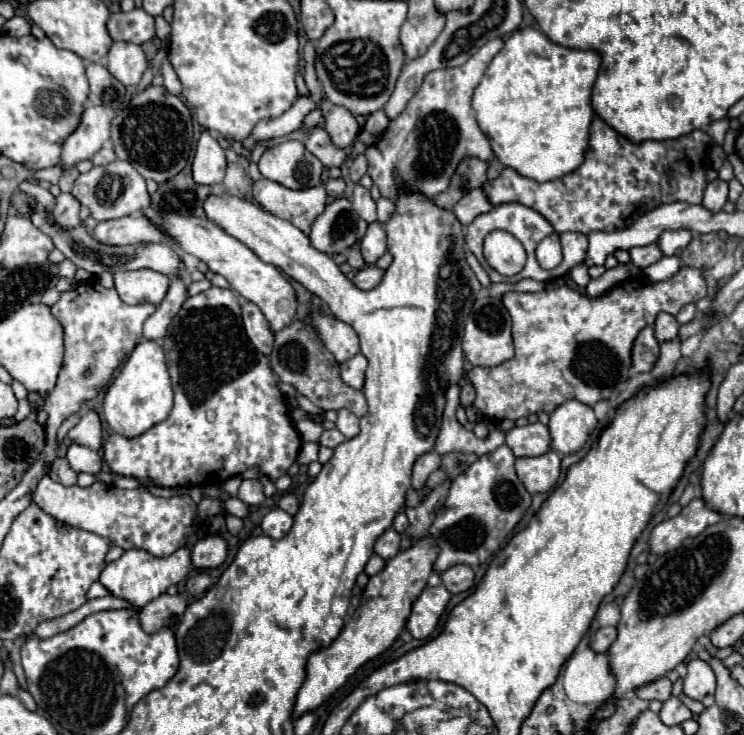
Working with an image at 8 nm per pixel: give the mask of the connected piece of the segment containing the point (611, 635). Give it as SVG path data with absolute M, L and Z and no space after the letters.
M602 627L596 631L594 639L592 639L592 649L596 653L606 653L610 649L610 643L614 643L618 629L616 627Z

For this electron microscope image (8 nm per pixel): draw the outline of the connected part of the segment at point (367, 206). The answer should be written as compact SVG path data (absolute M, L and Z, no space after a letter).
M360 183L354 187L352 207L354 207L354 211L356 211L366 223L376 221L376 203L374 203L374 199L370 197L370 189L362 187Z

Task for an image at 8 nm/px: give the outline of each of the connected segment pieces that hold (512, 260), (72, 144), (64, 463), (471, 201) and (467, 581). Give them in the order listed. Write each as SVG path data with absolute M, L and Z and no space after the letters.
M492 231L486 237L483 254L488 265L506 277L518 274L527 259L522 243L518 243L514 235L506 231Z
M88 105L74 133L64 141L60 165L74 167L82 159L90 159L102 143L110 137L110 121L114 119L112 109Z
M56 459L56 461L52 463L50 477L52 477L54 481L62 483L62 485L74 485L78 473L72 471L72 467L68 465L68 459Z
M484 189L478 191L470 191L466 193L456 205L454 205L454 213L456 217L462 221L462 225L468 225L474 221L476 215L480 213L488 213L492 211L496 205L492 205L484 193Z
M454 565L446 569L440 577L442 577L442 585L454 595L468 591L474 585L474 571L468 565Z

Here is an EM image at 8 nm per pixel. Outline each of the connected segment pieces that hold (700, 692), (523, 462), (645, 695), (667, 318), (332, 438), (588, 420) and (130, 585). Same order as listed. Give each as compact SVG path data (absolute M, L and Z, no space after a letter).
M692 659L688 661L688 673L684 677L684 693L690 699L702 699L708 693L714 693L716 689L716 679L714 679L714 671L712 667L702 661L702 659Z
M548 451L538 457L518 457L516 473L532 495L546 493L556 485L560 477L560 455Z
M662 677L662 679L656 679L654 683L646 683L646 685L638 687L638 691L634 691L634 693L636 693L636 697L640 697L640 699L666 701L666 699L670 697L670 689L672 689L672 683L670 683L666 677Z
M662 313L662 315L658 315L658 319L654 323L654 333L656 333L656 339L660 343L664 343L668 339L674 339L678 335L678 329L680 329L680 323L676 321L674 315Z
M330 429L330 431L324 431L324 433L320 435L320 445L330 447L330 449L338 447L342 441L344 441L344 435L342 435L338 429Z
M570 399L562 405L558 405L554 409L554 413L550 415L550 437L552 437L552 449L568 455L578 451L590 431L596 427L596 417L592 407L578 403L576 399Z
M192 545L180 547L178 551L174 551L174 555L168 555L166 559L158 559L156 555L150 555L148 551L138 551L138 549L130 549L124 551L122 557L114 563L110 563L102 575L100 575L100 583L116 597L130 601L136 607L144 607L146 603L154 601L156 597L160 597L162 593L166 593L166 589L174 583L180 583L182 579L188 577L192 559L190 559L190 551Z

